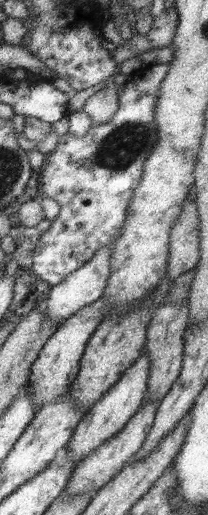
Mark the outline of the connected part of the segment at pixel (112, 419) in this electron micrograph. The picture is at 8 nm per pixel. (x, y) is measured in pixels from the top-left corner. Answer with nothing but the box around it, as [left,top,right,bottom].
[67,350,150,465]

